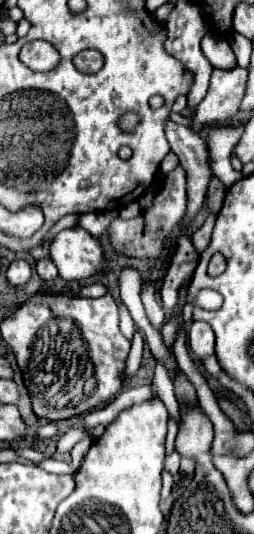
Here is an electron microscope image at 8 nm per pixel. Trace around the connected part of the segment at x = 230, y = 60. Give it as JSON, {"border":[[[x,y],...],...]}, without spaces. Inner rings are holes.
{"border":[[[206,33],[202,39],[202,53],[208,57],[208,61],[218,69],[234,69],[236,57],[228,45],[228,41],[216,33]]]}

